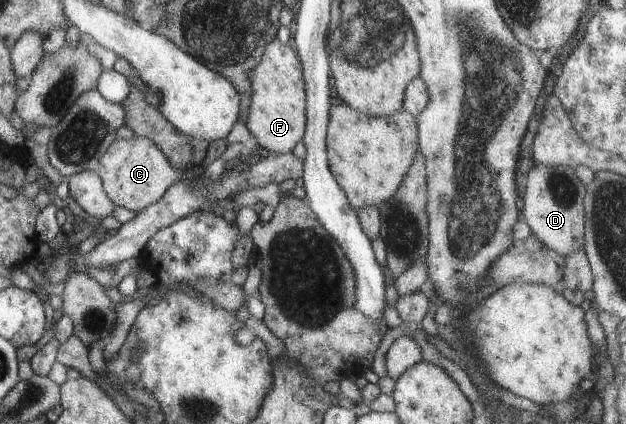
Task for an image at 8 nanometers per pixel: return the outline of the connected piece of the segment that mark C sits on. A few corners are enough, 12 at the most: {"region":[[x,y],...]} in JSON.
{"region":[[143,136],[114,140],[96,171],[108,198],[135,213],[180,172]]}

